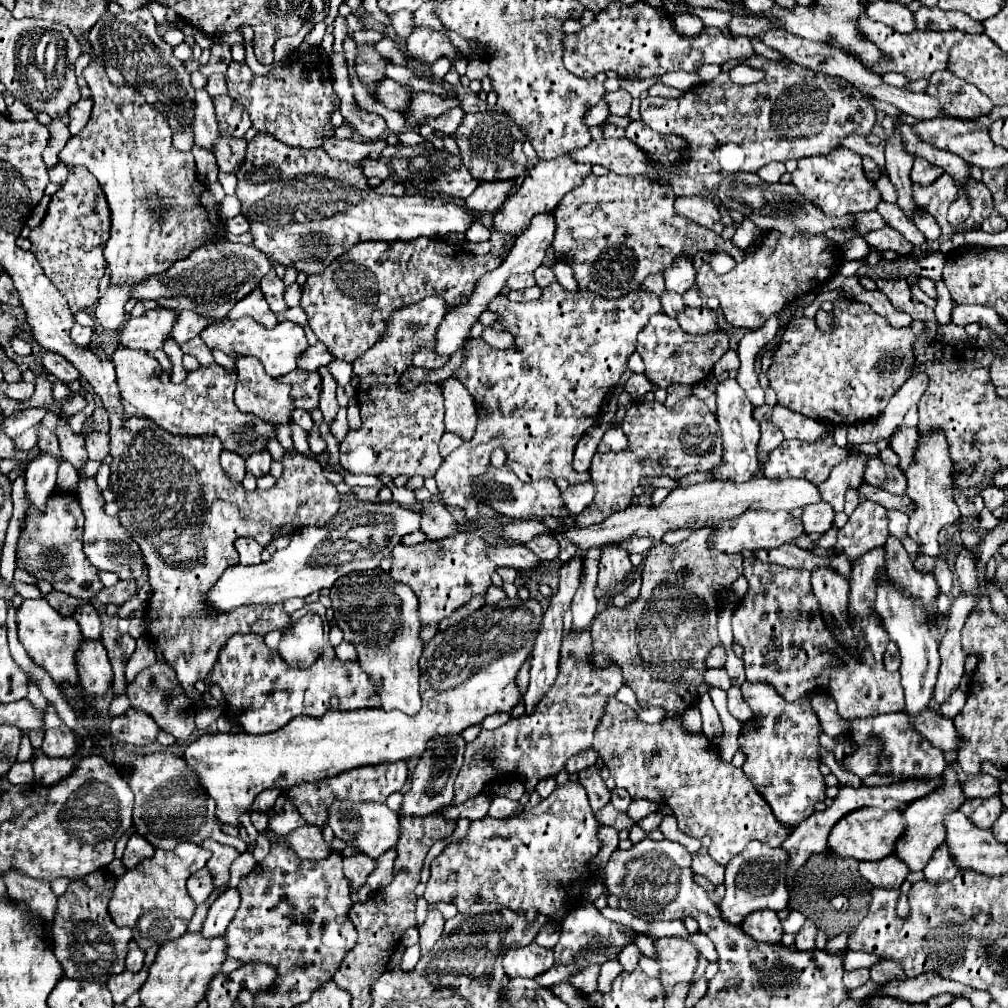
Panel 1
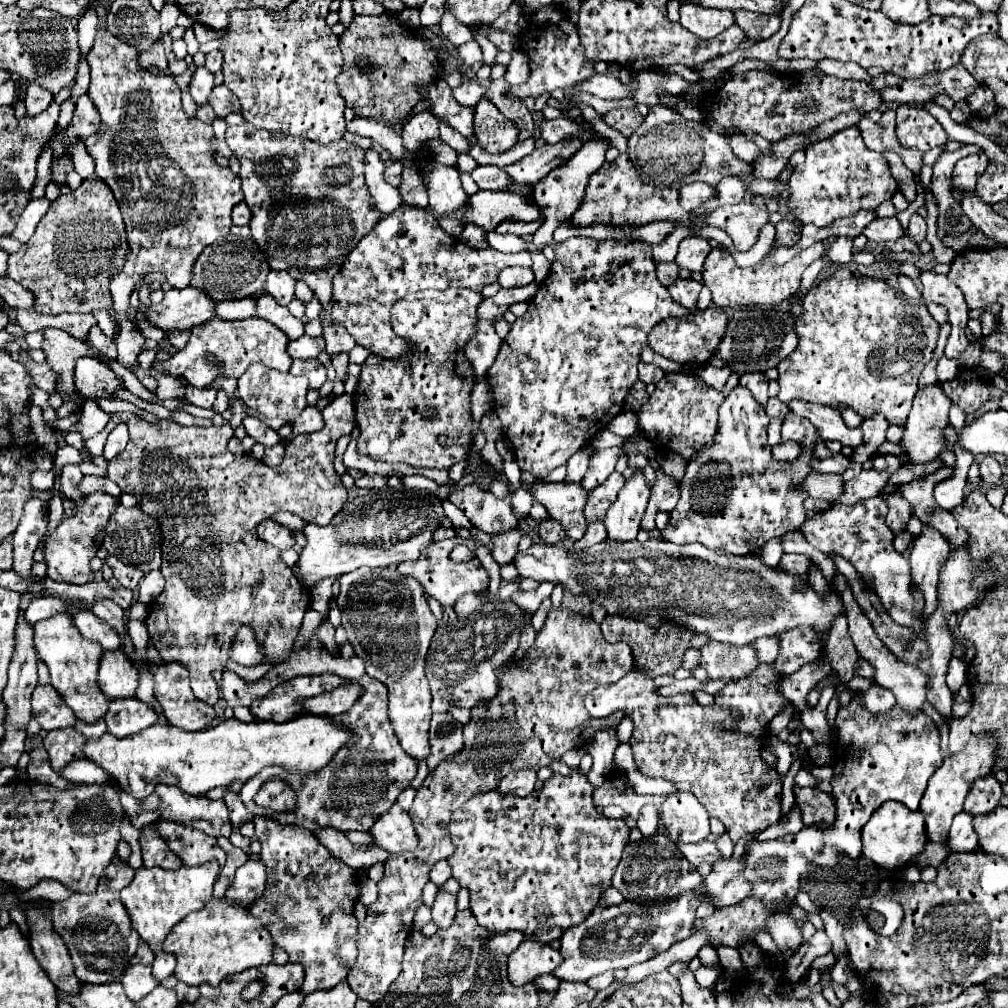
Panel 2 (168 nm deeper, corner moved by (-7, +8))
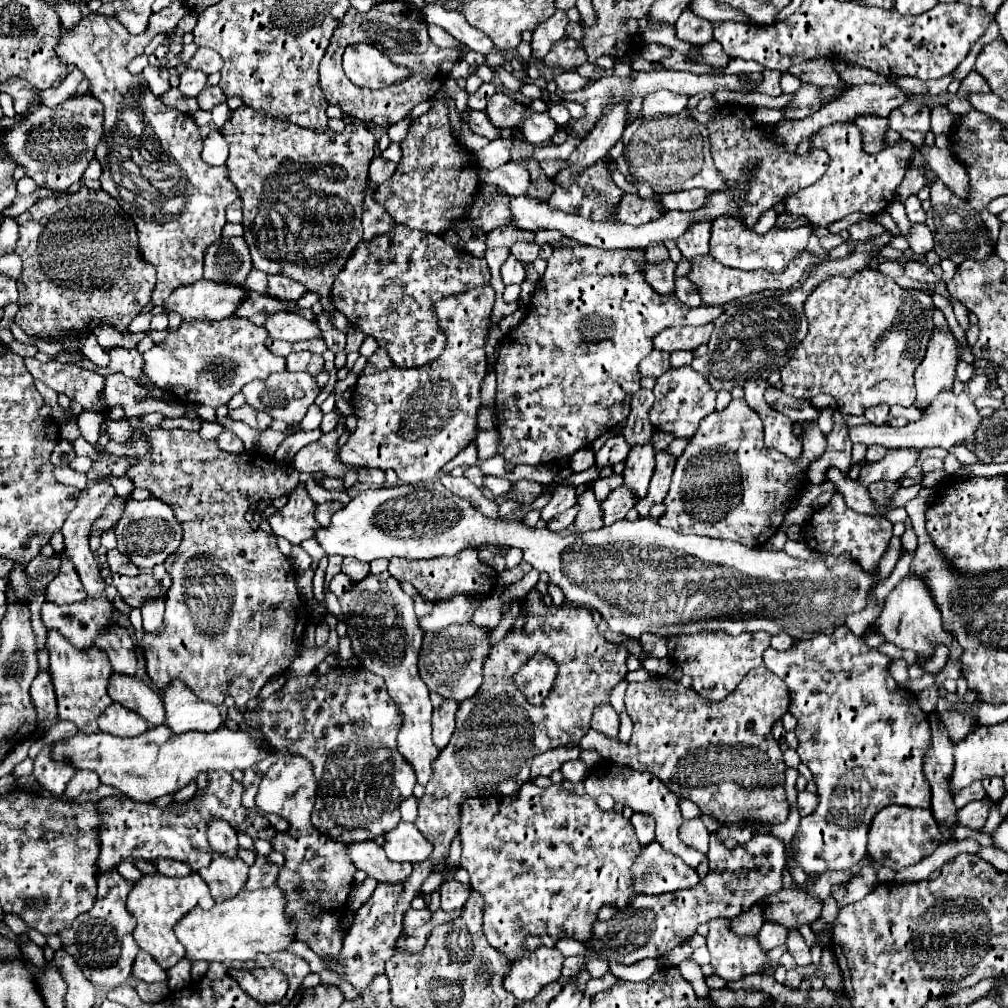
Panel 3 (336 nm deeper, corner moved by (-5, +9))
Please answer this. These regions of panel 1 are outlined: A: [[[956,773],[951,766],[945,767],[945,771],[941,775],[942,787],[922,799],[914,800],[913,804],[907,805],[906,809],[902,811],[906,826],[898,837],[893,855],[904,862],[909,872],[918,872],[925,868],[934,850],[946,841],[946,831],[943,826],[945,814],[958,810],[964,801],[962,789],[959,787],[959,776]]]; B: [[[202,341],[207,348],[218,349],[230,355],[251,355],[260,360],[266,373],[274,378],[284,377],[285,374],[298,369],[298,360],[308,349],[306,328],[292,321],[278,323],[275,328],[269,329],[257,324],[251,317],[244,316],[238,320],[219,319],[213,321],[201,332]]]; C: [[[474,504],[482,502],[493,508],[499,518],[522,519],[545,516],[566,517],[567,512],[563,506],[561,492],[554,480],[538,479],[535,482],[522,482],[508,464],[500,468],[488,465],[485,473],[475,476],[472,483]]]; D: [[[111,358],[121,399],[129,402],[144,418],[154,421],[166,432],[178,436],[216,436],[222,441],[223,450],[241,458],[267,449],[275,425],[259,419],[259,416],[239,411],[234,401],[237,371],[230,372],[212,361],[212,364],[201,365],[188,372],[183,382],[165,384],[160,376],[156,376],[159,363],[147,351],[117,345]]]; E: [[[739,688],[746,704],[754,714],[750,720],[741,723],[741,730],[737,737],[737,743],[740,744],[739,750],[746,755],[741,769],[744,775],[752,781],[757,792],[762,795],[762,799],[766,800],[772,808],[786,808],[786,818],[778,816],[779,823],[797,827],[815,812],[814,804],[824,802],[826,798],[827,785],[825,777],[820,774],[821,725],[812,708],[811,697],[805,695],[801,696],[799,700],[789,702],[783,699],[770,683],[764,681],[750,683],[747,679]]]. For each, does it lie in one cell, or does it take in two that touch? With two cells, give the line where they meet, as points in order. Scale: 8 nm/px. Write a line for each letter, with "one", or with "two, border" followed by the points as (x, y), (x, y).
A: one
B: one
C: one
D: one
E: one

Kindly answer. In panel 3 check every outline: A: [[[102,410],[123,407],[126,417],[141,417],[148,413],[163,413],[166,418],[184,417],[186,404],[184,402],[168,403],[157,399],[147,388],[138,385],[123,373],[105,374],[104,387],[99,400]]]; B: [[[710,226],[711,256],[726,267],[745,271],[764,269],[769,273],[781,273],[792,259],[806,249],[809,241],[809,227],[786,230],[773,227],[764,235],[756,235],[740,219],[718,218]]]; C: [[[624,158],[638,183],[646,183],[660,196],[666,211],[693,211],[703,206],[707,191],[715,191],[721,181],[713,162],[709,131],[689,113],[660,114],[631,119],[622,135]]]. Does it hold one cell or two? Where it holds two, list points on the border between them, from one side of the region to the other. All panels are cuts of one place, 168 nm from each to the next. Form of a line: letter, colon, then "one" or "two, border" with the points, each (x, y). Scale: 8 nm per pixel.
A: one
B: one
C: two, border (706, 191), (701, 187), (693, 187), (666, 192), (660, 196)

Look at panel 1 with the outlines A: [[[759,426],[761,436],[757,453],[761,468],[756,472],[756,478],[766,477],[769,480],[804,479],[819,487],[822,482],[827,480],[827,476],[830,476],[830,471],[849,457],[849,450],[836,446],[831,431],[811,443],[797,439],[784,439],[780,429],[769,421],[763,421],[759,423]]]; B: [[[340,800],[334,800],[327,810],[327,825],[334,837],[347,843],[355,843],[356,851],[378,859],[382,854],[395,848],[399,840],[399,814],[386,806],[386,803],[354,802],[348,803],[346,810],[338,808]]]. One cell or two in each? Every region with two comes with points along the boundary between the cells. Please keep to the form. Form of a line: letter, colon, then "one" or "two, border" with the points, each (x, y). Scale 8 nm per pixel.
A: two, border (784, 439), (766, 458), (763, 470), (764, 476)
B: one

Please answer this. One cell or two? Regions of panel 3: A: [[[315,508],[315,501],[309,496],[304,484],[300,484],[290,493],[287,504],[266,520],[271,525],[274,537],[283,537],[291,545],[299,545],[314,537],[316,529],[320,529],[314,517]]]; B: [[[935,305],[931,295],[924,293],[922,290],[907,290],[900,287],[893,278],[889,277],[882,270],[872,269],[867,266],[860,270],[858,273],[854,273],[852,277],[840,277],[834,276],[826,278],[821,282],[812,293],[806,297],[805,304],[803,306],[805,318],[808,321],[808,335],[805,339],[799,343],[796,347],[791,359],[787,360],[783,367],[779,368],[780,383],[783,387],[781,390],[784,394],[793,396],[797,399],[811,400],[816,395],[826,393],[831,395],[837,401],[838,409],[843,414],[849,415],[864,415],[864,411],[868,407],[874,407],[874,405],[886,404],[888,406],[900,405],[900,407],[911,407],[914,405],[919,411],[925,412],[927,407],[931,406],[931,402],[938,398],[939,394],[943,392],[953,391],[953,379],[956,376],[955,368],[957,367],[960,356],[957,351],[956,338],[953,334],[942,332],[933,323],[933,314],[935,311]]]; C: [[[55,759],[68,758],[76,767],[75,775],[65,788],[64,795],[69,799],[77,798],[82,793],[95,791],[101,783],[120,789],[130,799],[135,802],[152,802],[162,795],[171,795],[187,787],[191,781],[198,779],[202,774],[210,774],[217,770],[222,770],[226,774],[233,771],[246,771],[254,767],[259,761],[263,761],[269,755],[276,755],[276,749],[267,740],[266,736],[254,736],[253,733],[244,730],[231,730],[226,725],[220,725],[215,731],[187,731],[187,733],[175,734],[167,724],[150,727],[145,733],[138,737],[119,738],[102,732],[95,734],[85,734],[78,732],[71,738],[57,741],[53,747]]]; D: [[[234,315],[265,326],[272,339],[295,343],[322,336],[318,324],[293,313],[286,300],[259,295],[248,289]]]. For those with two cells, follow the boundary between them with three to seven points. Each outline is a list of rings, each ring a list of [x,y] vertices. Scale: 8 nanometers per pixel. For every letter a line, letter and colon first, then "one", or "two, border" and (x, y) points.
A: one
B: two, border (935, 326), (930, 334), (923, 358), (913, 371), (914, 404)
C: two, border (76, 770), (90, 770), (101, 782)
D: two, border (290, 309), (273, 311), (265, 319), (265, 325)

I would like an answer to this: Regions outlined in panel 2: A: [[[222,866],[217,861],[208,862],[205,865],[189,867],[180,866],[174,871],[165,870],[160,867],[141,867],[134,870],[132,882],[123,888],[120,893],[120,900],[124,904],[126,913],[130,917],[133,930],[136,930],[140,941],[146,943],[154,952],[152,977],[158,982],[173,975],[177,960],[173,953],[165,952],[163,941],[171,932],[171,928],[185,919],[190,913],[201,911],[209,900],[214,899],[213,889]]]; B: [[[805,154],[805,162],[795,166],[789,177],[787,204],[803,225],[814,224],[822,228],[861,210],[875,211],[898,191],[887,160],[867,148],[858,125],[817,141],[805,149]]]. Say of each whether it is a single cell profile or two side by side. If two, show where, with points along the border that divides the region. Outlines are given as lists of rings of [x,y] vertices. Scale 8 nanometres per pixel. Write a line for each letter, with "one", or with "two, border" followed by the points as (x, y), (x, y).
A: one
B: one

